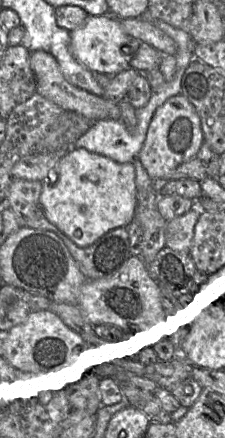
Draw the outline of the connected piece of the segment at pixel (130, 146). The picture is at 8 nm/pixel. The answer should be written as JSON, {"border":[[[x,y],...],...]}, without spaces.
{"border":[[[178,47],[178,54],[175,55],[176,71],[173,79],[169,82],[165,82],[160,90],[152,91],[149,102],[144,107],[136,109],[137,126],[135,132],[129,132],[121,120],[99,120],[92,123],[89,130],[76,141],[75,147],[84,148],[90,152],[101,154],[119,163],[132,163],[135,168],[137,192],[154,189],[153,180],[146,172],[139,158],[139,153],[146,138],[148,127],[151,122],[150,119],[154,112],[168,98],[181,94],[181,81],[183,75],[194,58],[194,52],[190,52],[190,49],[179,50]]]}

